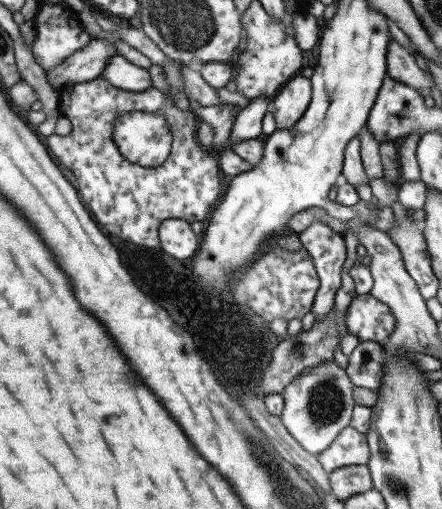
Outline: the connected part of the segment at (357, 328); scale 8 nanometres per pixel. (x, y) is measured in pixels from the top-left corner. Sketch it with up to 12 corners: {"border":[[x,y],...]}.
{"border":[[370,294],[355,296],[345,327],[359,341],[382,343],[394,316]]}

